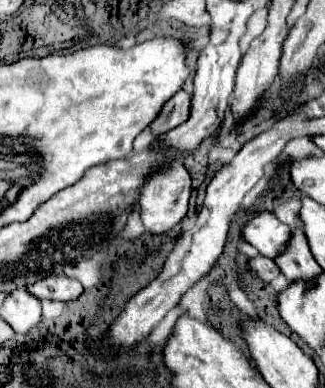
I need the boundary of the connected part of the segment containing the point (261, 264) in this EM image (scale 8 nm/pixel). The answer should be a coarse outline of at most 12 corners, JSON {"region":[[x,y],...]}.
{"region":[[262,255],[250,259],[252,269],[266,283],[280,275],[278,265]]}

